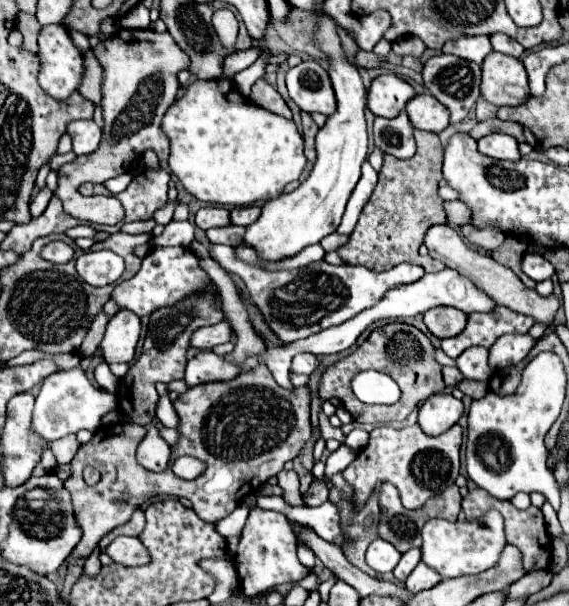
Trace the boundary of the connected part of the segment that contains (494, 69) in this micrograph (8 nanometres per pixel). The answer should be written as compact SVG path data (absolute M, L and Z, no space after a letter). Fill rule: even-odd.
M495 51L489 53L483 61L481 95L497 107L525 103L531 93L523 63Z

